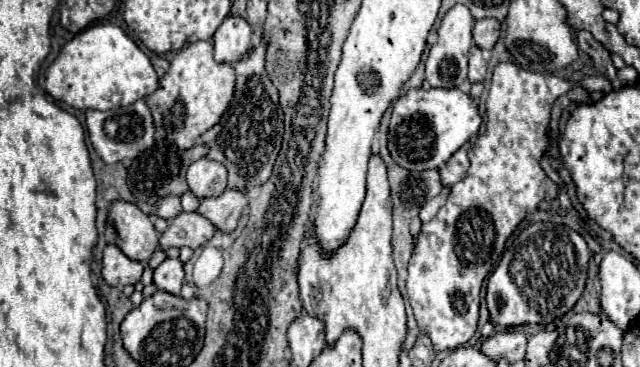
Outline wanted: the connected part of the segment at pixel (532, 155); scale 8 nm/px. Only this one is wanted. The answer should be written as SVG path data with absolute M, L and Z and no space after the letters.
M512 61L498 63L490 83L490 95L486 101L486 131L478 135L476 143L470 147L470 167L462 181L452 185L452 191L446 203L440 207L438 215L422 223L422 231L416 239L416 247L412 259L408 263L408 281L406 291L410 305L416 315L418 327L430 337L434 351L450 351L470 341L478 327L478 307L480 307L480 287L488 273L492 271L492 263L500 261L506 239L512 235L516 225L528 215L534 213L538 203L544 199L558 197L558 185L544 173L540 167L540 159L548 149L548 123L552 103L564 95L568 89L581 85L589 93L612 91L612 84L601 75L586 76L579 81L570 83L556 75L534 73L518 67Z

